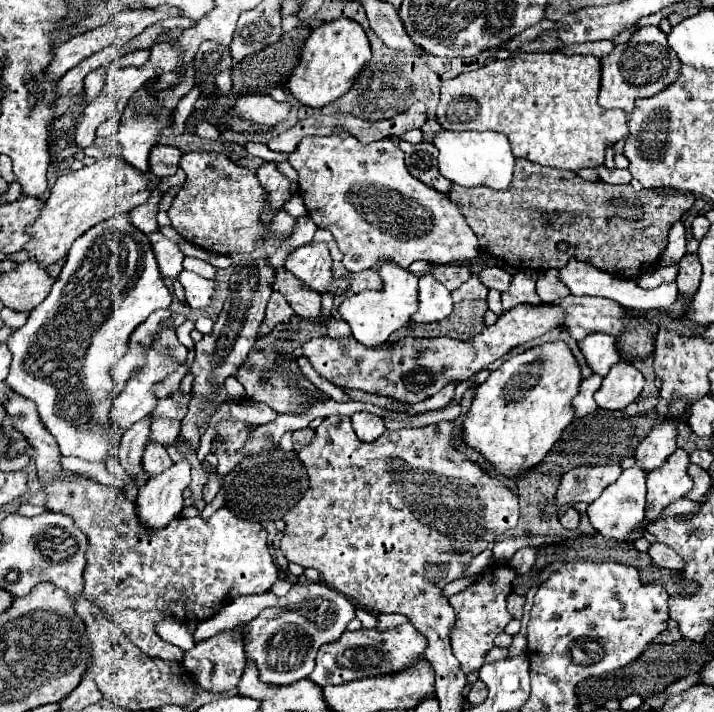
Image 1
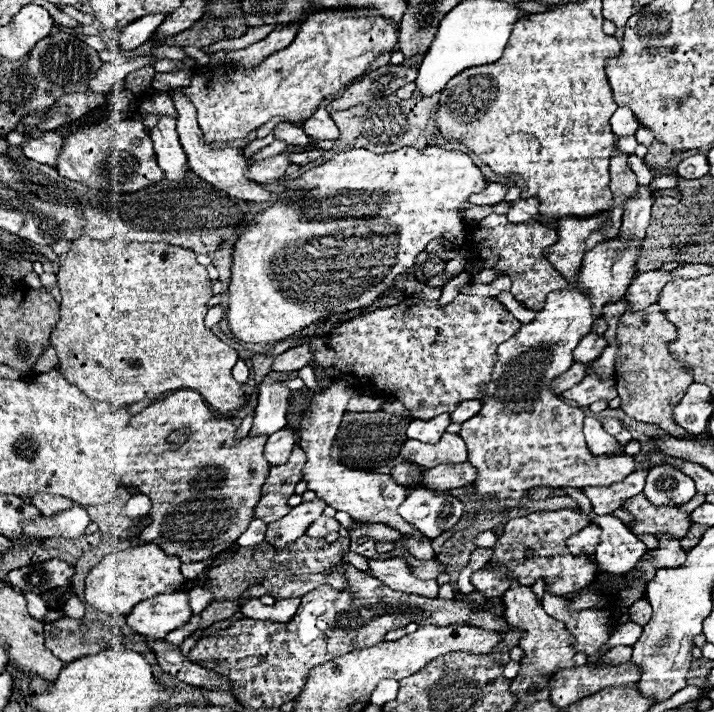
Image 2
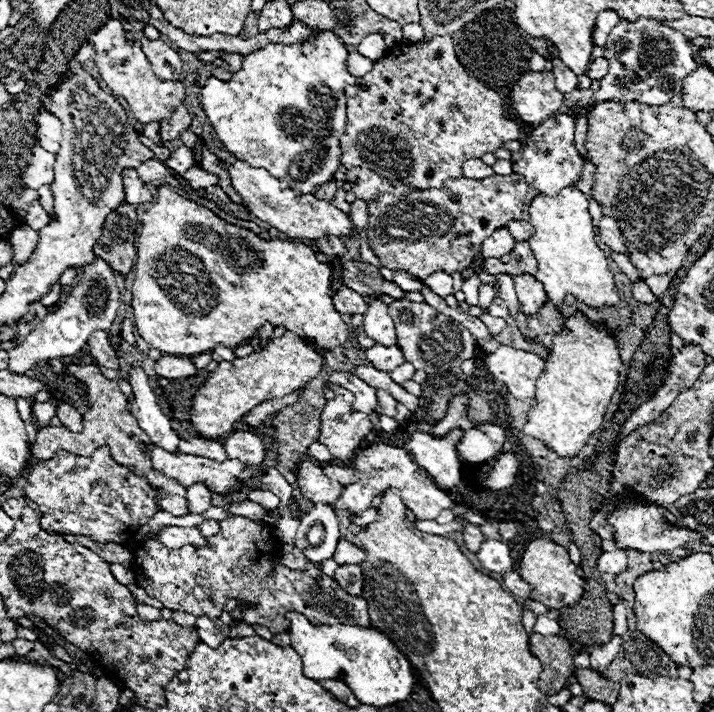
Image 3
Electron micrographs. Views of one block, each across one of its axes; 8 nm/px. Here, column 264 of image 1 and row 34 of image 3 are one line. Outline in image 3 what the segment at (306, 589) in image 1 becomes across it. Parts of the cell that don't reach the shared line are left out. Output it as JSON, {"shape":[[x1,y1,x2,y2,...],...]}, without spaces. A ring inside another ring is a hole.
{"shape":[[638,18,636,22,620,20,612,28,612,32,604,44,604,58,608,60,608,74,600,80,602,86,598,92,594,92,594,102,618,100,618,102,642,102,648,106,660,106,682,92,684,76,688,76,688,72,692,72,692,68,696,68,694,52,690,48,688,38,684,34,676,32,674,28,668,28,662,22,652,20,652,18]]}

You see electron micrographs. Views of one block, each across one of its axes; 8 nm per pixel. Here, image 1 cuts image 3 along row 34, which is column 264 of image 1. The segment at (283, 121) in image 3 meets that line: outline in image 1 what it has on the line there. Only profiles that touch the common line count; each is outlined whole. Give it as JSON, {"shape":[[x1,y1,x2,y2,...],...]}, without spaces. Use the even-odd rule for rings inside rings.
{"shape":[[272,292,268,306,266,306,266,316,264,316,264,320,260,322,260,328,258,328,258,334,264,336,264,334,272,332,272,328,276,328,278,324,288,324,294,314,296,312,290,308,286,298,280,292]]}

